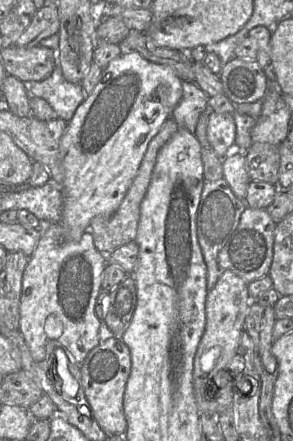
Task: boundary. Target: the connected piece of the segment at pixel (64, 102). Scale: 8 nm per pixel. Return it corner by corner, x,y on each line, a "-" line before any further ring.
57,52
54,70
48,78
23,83
30,96
44,99
55,111
57,117
66,122
72,119
78,106
85,99
81,83
71,83
64,78

